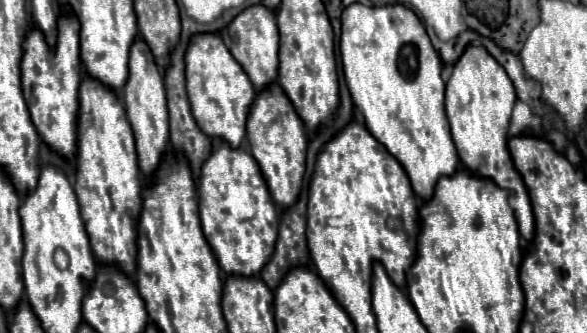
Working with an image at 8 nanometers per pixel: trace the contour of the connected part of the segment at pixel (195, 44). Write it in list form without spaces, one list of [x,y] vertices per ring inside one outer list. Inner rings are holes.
[[[195,35],[185,55],[187,63],[187,93],[191,101],[191,111],[195,123],[203,133],[213,139],[229,143],[229,147],[239,149],[247,135],[247,117],[255,99],[255,89],[233,59],[233,55],[223,45],[221,35]]]

